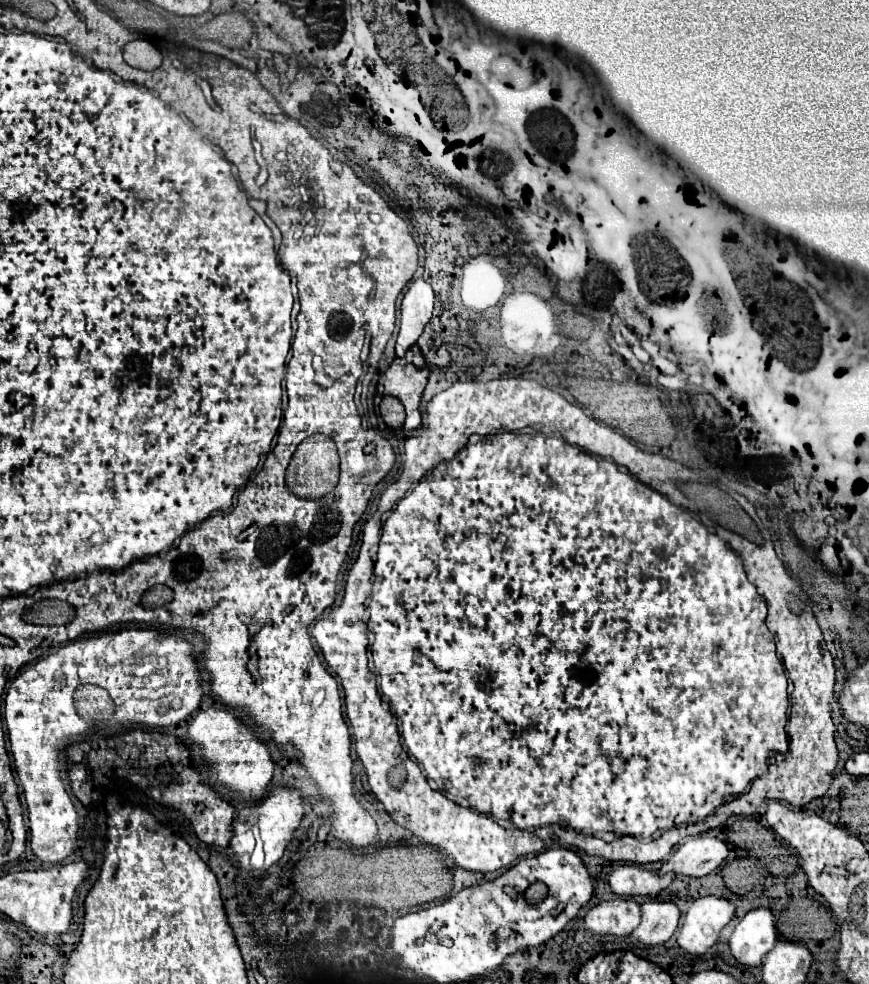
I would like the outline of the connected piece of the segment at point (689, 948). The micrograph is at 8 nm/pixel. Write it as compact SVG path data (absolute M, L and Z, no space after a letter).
M706 896L694 900L682 920L676 938L678 946L686 954L704 954L716 944L720 930L730 922L732 916L734 906L724 898Z

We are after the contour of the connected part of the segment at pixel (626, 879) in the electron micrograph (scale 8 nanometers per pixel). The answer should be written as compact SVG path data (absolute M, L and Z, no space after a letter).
M618 866L610 874L608 884L616 896L654 896L660 890L668 888L672 880L674 880L672 874L658 876L644 868Z

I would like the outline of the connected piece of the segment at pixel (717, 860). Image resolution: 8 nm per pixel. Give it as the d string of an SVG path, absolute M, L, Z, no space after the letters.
M690 836L686 842L664 862L658 874L684 874L706 876L716 870L728 856L728 844L718 836Z

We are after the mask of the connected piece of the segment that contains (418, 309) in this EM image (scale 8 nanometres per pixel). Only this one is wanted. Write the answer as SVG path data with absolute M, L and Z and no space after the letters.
M422 278L414 280L402 298L402 318L396 340L396 356L404 356L404 352L416 344L424 326L430 322L434 310L434 292L430 284Z

